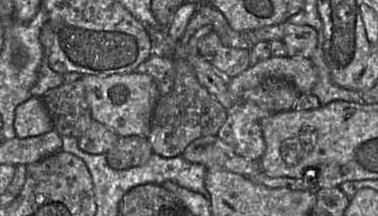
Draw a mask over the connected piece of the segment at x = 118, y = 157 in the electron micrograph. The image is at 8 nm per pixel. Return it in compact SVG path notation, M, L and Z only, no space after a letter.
M128 136L119 137L115 146L106 154L108 165L115 170L126 170L132 167L145 165L153 154L151 144L147 137Z

